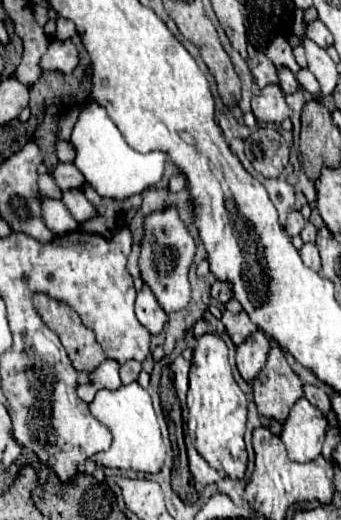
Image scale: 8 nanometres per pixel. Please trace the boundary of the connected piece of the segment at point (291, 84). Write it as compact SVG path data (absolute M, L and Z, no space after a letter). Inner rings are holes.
M278 66L278 78L280 78L280 88L284 94L294 94L298 90L298 80L286 66Z

